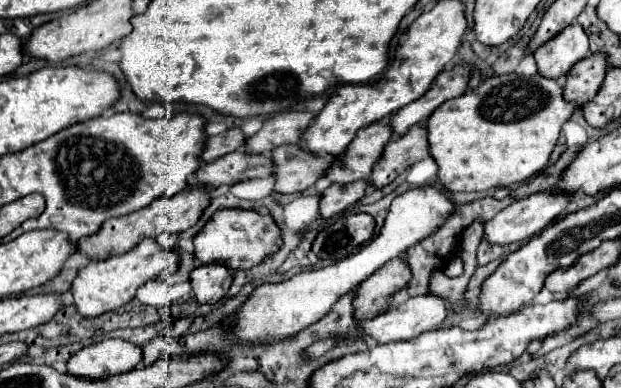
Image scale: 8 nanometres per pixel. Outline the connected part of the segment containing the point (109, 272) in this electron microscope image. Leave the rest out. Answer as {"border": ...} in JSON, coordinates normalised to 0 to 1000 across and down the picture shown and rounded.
{"border":[[[232,616],[200,657],[174,662],[167,673],[148,673],[142,678],[142,688],[126,698],[113,740],[113,755],[119,760],[119,791],[138,822],[184,802],[203,786],[206,776],[213,776],[219,745],[232,735],[238,719],[251,719],[267,688],[283,693],[283,678],[287,678],[287,657],[261,642],[248,616]]]}

